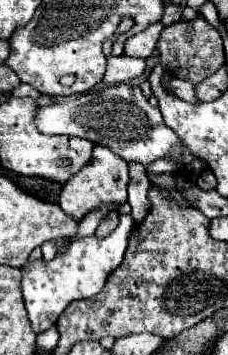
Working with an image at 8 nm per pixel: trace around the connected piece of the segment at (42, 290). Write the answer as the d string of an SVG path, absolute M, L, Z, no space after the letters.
M130 214L120 216L120 224L116 230L106 238L80 238L72 240L64 254L56 254L54 260L34 260L22 268L22 296L28 310L28 318L32 324L34 334L46 332L52 324L56 324L60 314L72 300L80 300L82 296L96 296L102 288L106 278L122 264L124 252L128 246L128 236L134 228L134 220Z

